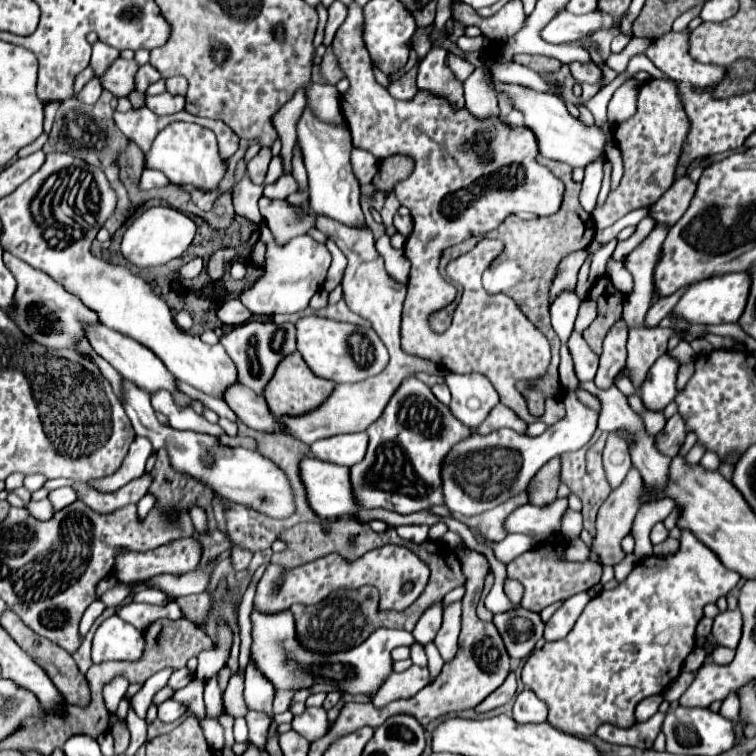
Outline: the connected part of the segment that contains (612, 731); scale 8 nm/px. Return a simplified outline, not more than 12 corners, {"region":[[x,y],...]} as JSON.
{"region":[[664,714],[632,728],[602,724],[596,736],[608,744],[652,748]]}

